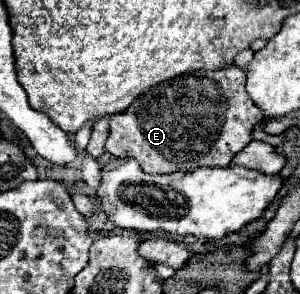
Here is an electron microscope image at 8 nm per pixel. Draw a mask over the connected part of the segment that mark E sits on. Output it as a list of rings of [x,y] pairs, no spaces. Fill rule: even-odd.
[[[229,63],[221,69],[191,71],[179,75],[177,79],[163,81],[147,89],[131,107],[123,113],[109,117],[109,137],[105,149],[115,157],[133,157],[139,161],[141,169],[147,173],[175,173],[175,171],[193,171],[197,167],[227,167],[231,159],[251,141],[251,131],[257,125],[263,125],[263,113],[245,91],[245,69]]]

